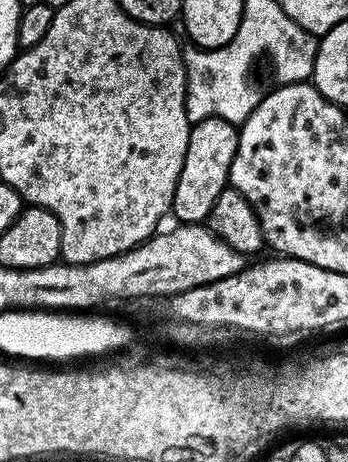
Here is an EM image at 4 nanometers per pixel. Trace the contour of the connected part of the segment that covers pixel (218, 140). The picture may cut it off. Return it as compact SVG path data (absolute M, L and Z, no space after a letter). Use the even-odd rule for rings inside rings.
M203 119L201 123L191 124L182 173L172 198L171 214L180 218L177 220L187 220L190 223L207 220L214 201L218 201L218 193L229 186L228 174L238 149L239 136L237 124L225 119Z

